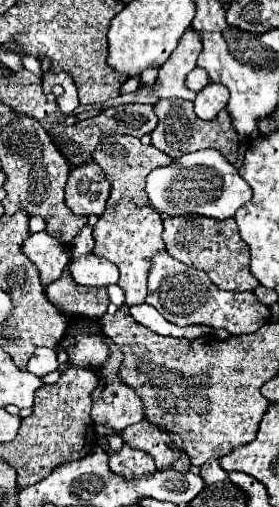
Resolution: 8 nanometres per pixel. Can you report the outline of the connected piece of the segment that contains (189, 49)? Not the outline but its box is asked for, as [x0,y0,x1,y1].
[152,28,200,100]

